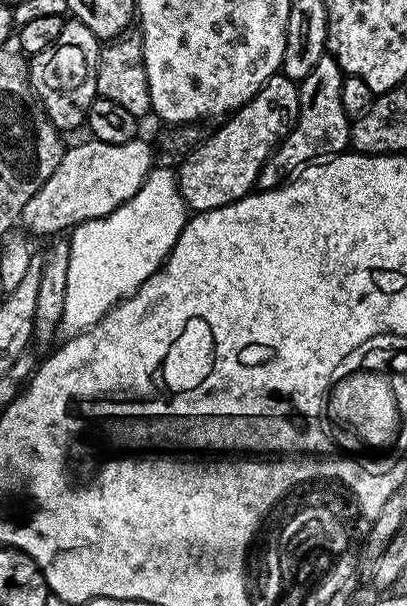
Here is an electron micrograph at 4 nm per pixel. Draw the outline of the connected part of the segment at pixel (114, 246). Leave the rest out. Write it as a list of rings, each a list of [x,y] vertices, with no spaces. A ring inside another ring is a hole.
[[[157,166],[149,172],[148,178],[144,180],[143,186],[136,192],[133,199],[126,202],[123,206],[117,207],[115,211],[107,216],[103,216],[99,219],[88,220],[87,223],[78,224],[74,229],[72,229],[68,239],[67,298],[63,298],[63,314],[61,315],[61,323],[59,325],[60,331],[62,333],[66,332],[64,335],[69,338],[78,336],[80,332],[86,332],[88,328],[95,326],[99,321],[101,321],[119,301],[130,296],[130,294],[134,292],[142,282],[146,281],[151,274],[157,272],[157,269],[163,265],[170,250],[173,249],[175,242],[178,240],[179,234],[183,229],[185,229],[185,223],[188,220],[188,217],[189,209],[185,204],[185,199],[182,198],[182,194],[178,189],[176,173],[171,168],[169,170]]]

